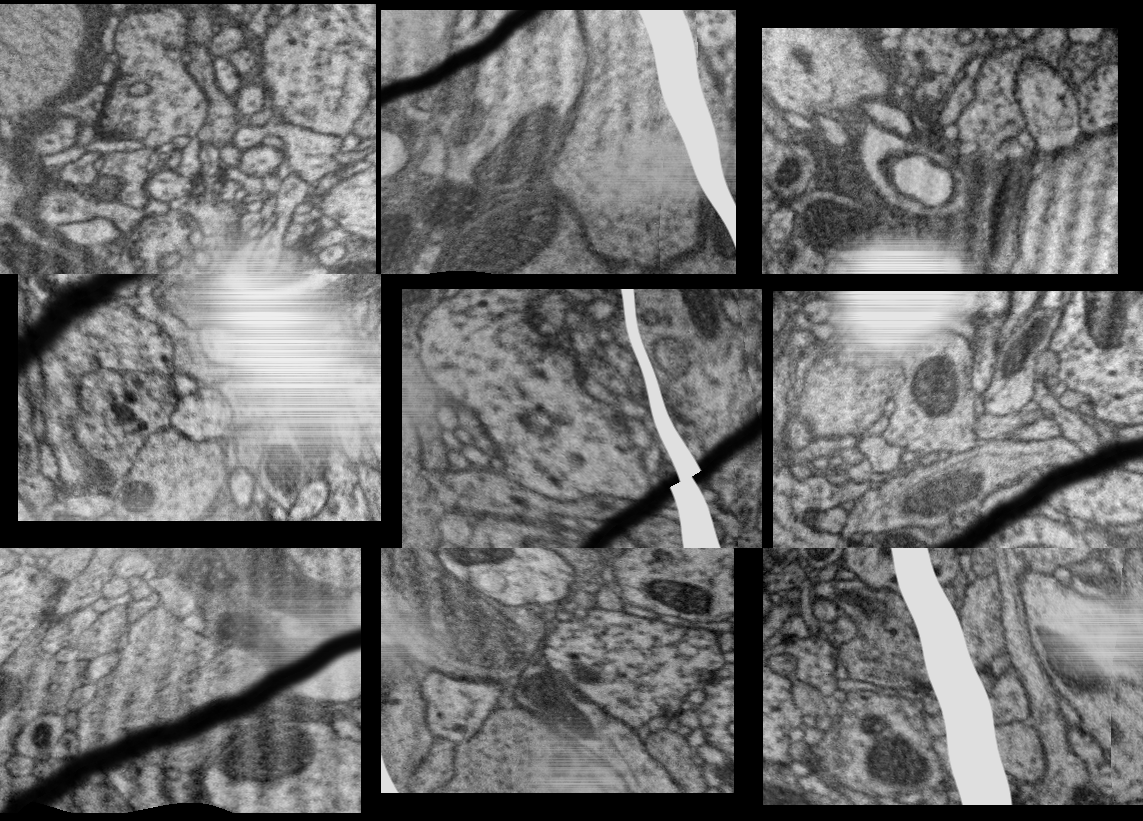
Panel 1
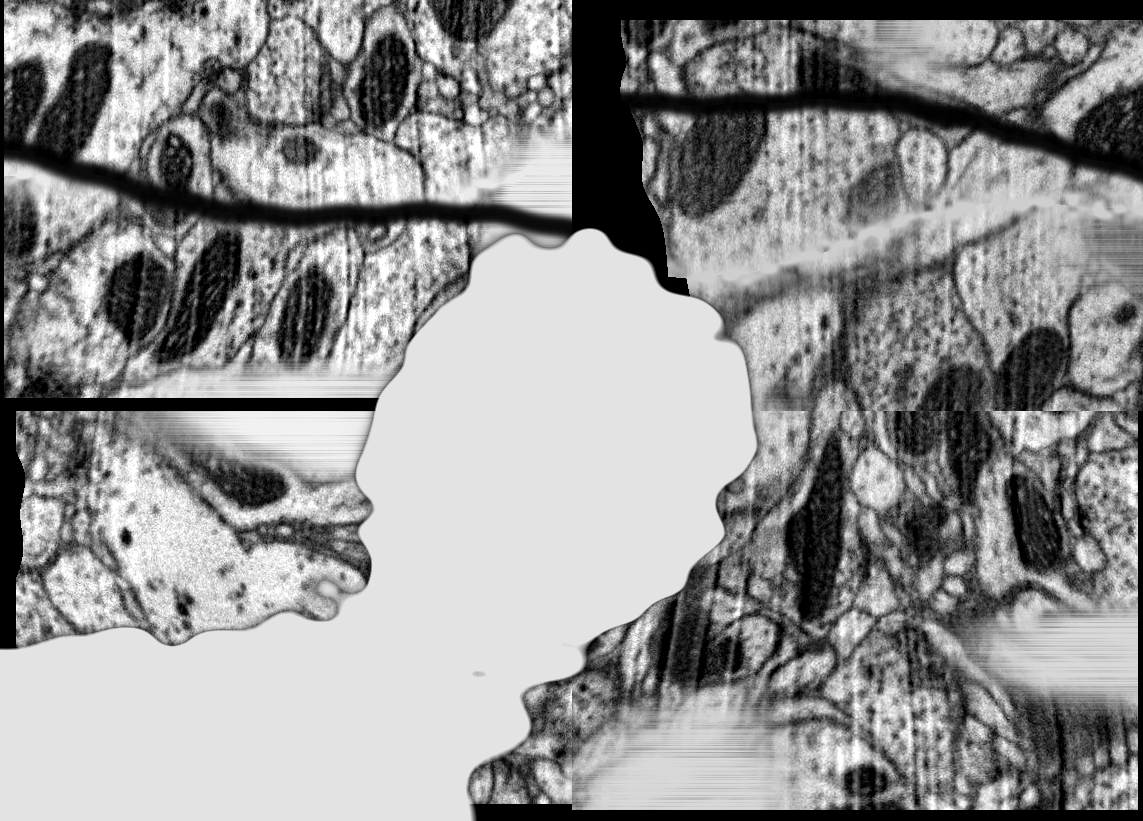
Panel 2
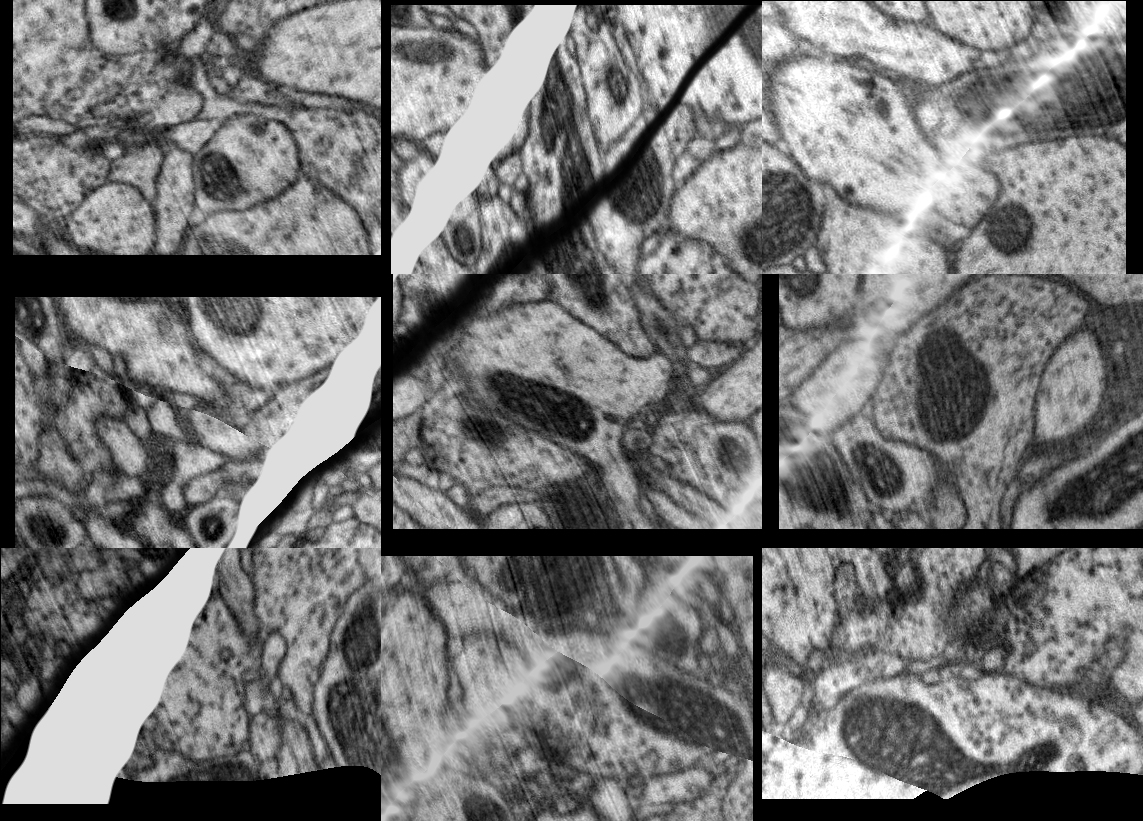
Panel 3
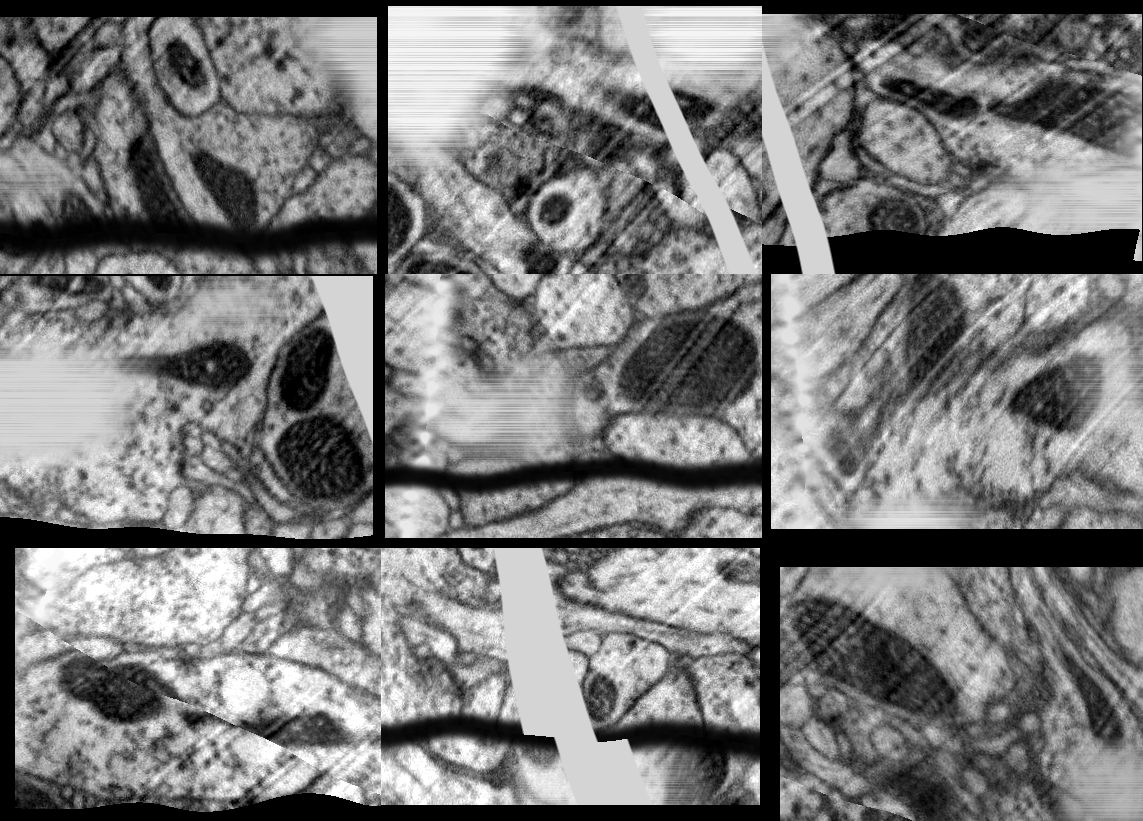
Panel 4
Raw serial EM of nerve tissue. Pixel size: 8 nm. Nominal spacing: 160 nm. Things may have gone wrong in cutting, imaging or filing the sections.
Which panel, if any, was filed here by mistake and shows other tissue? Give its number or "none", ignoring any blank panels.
1

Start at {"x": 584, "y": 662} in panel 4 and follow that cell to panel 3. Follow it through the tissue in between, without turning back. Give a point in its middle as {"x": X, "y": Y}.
{"x": 176, "y": 188}

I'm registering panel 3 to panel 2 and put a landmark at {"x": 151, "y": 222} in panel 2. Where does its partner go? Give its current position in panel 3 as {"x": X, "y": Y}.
{"x": 647, "y": 218}

